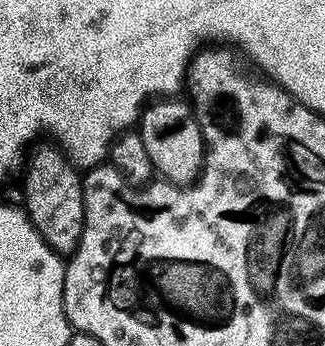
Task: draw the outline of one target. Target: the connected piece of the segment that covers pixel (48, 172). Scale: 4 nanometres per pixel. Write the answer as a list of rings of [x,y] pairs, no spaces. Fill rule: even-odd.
[[[58,146],[50,147],[36,147],[36,152],[30,153],[25,164],[27,177],[23,180],[21,204],[43,241],[54,252],[70,254],[79,245],[83,229],[83,182],[75,165],[68,160],[67,153]]]

